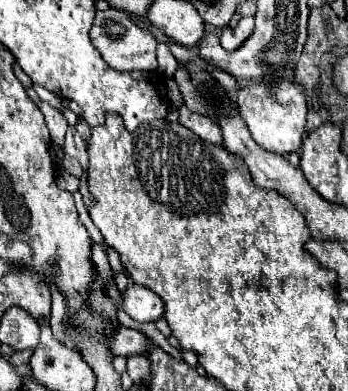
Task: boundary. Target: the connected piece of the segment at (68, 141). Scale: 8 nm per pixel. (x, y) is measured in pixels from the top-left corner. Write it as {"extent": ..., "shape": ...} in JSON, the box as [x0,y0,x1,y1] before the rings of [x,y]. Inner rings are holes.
{"extent":[63,126,87,171],"shape":[[[69,126],[67,129],[63,151],[65,151],[69,157],[75,157],[75,159],[81,163],[83,171],[87,171],[87,147],[85,147],[83,139],[79,137],[79,133],[77,133],[73,126]]]}

